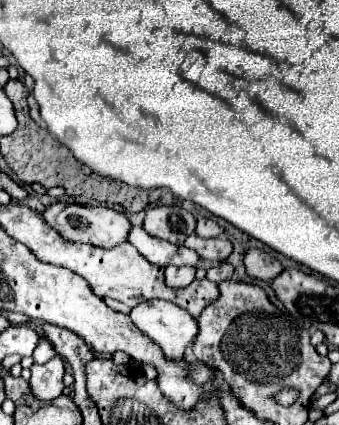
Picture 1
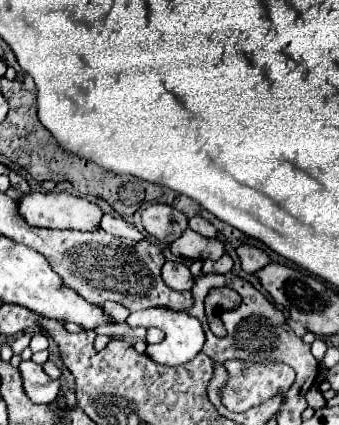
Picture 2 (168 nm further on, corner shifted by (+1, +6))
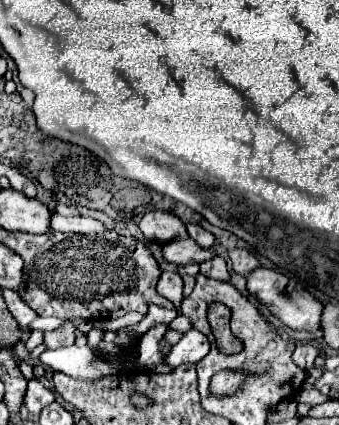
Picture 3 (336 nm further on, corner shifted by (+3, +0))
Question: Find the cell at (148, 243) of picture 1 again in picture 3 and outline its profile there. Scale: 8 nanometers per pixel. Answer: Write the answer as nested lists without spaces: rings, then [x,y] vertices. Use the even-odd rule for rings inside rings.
[[[53,214],[51,216],[51,230],[55,232],[97,232],[97,230],[105,230],[105,226],[95,220],[95,218],[85,218],[85,216],[61,216],[61,214]]]

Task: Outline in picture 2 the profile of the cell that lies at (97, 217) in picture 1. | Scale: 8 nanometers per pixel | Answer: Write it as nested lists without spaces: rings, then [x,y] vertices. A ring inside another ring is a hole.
[[[31,192],[23,200],[19,200],[19,214],[31,224],[41,228],[59,228],[59,230],[81,230],[95,232],[99,230],[99,222],[103,218],[103,210],[85,200],[67,192]]]

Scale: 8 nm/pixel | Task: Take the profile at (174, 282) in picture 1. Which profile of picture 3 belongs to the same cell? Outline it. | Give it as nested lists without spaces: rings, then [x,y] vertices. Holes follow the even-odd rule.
[[[163,272],[157,284],[157,292],[161,296],[165,296],[167,300],[171,300],[175,304],[175,308],[179,310],[181,300],[183,300],[183,280],[177,272]]]

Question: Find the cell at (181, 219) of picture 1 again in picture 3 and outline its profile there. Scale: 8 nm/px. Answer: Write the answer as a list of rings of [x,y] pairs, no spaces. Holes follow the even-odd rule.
[[[165,210],[147,212],[141,218],[139,228],[145,234],[145,238],[149,238],[153,242],[161,242],[161,244],[177,240],[177,238],[187,238],[185,224],[175,214],[165,212]]]

